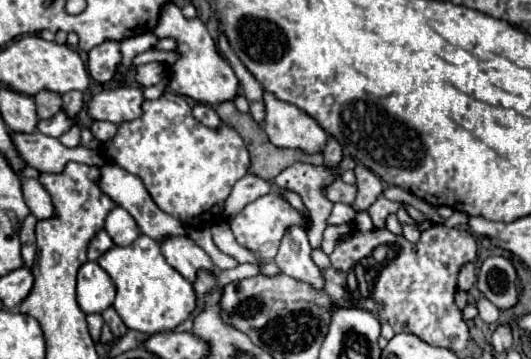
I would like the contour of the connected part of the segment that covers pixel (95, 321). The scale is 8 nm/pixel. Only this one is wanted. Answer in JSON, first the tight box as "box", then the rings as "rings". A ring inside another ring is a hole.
{"box":[86,313,104,343],"rings":[[[98,313],[88,315],[88,317],[86,317],[86,321],[88,321],[88,329],[90,329],[92,339],[98,343],[98,341],[100,341],[100,333],[102,333],[102,325],[104,325],[102,315],[98,315]]]}

